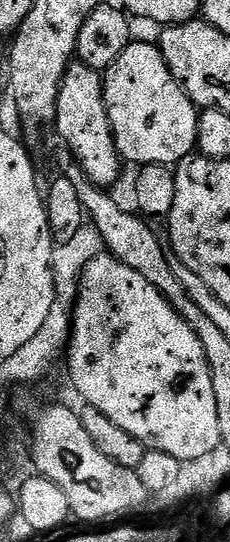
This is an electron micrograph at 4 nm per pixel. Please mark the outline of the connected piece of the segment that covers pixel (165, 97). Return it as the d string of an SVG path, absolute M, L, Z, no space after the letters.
M132 42L126 47L114 65L105 69L102 97L106 100L118 154L127 165L176 166L197 149L200 109L188 98L168 62L164 62L157 43Z

